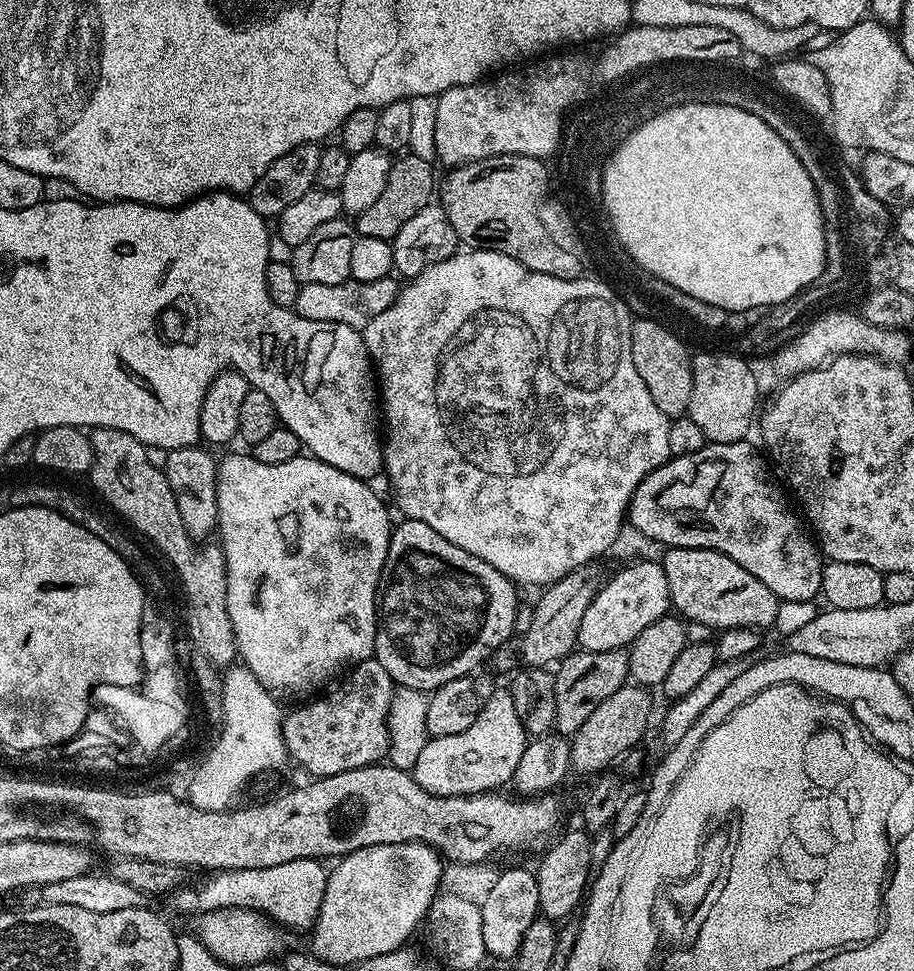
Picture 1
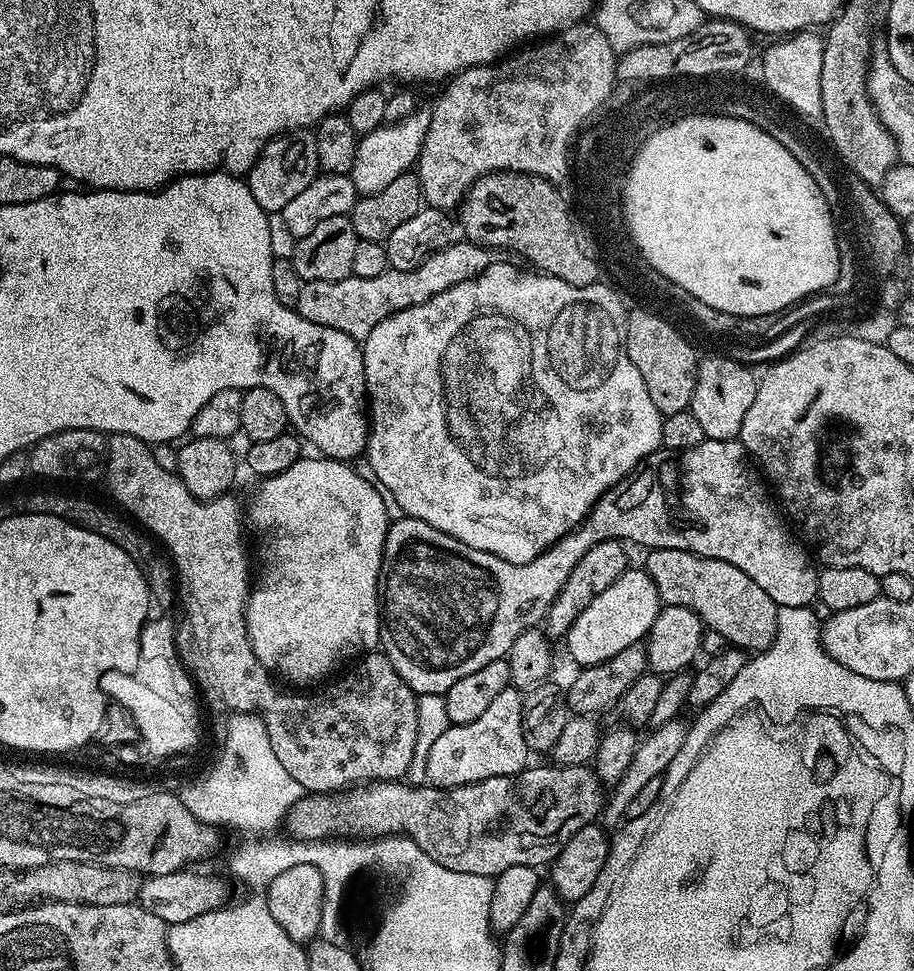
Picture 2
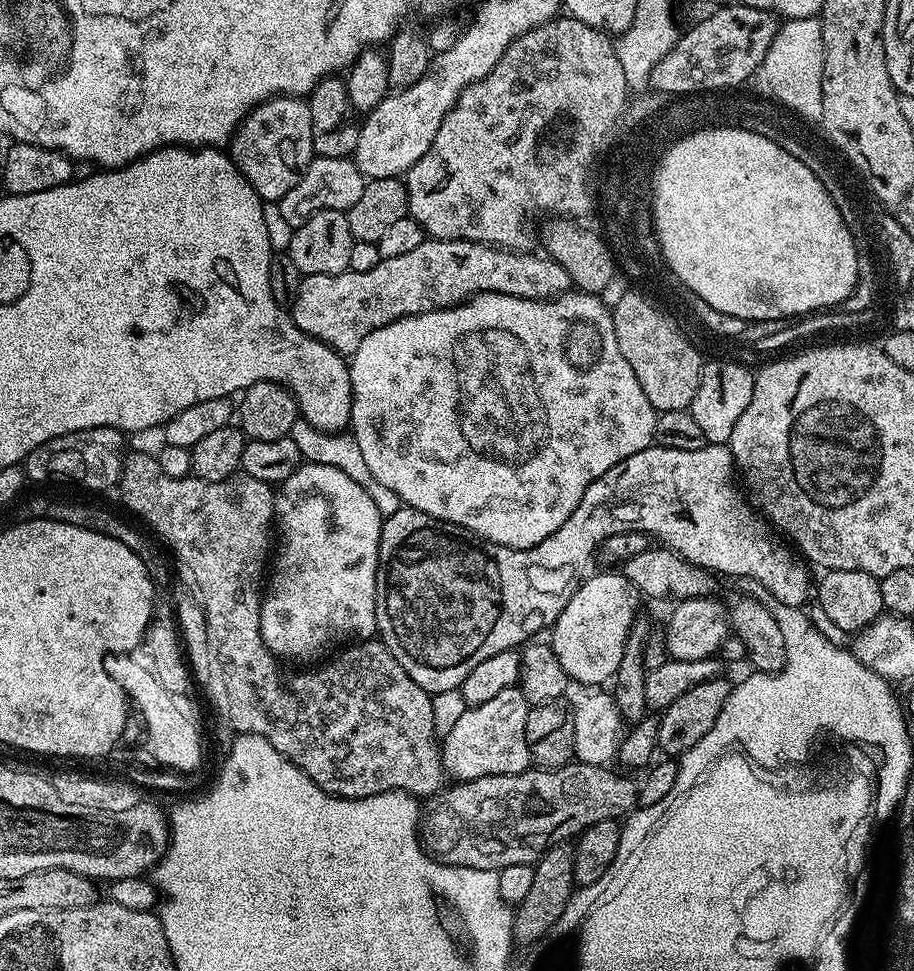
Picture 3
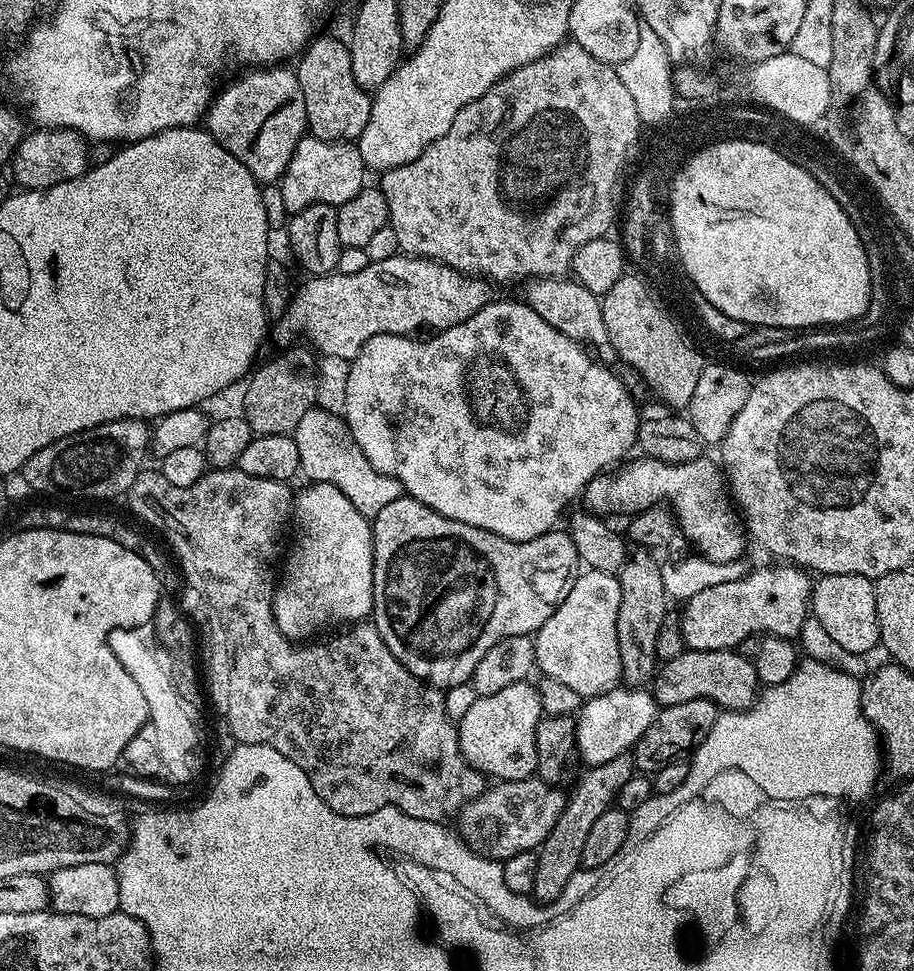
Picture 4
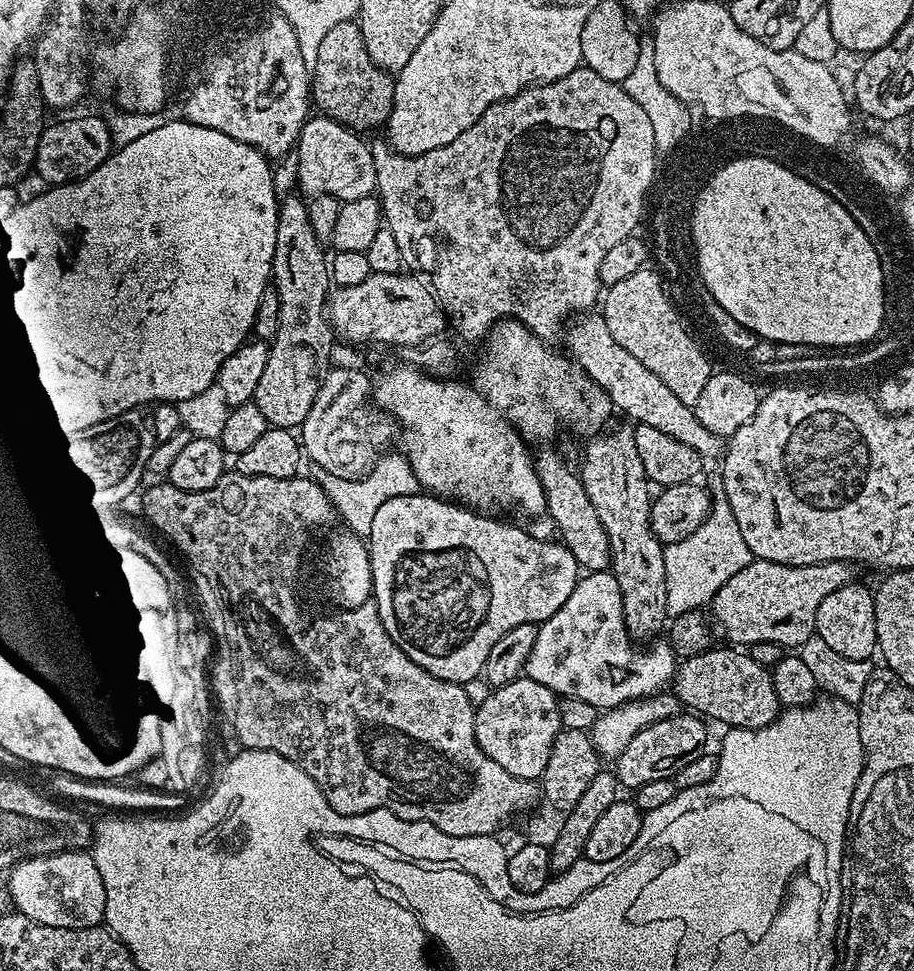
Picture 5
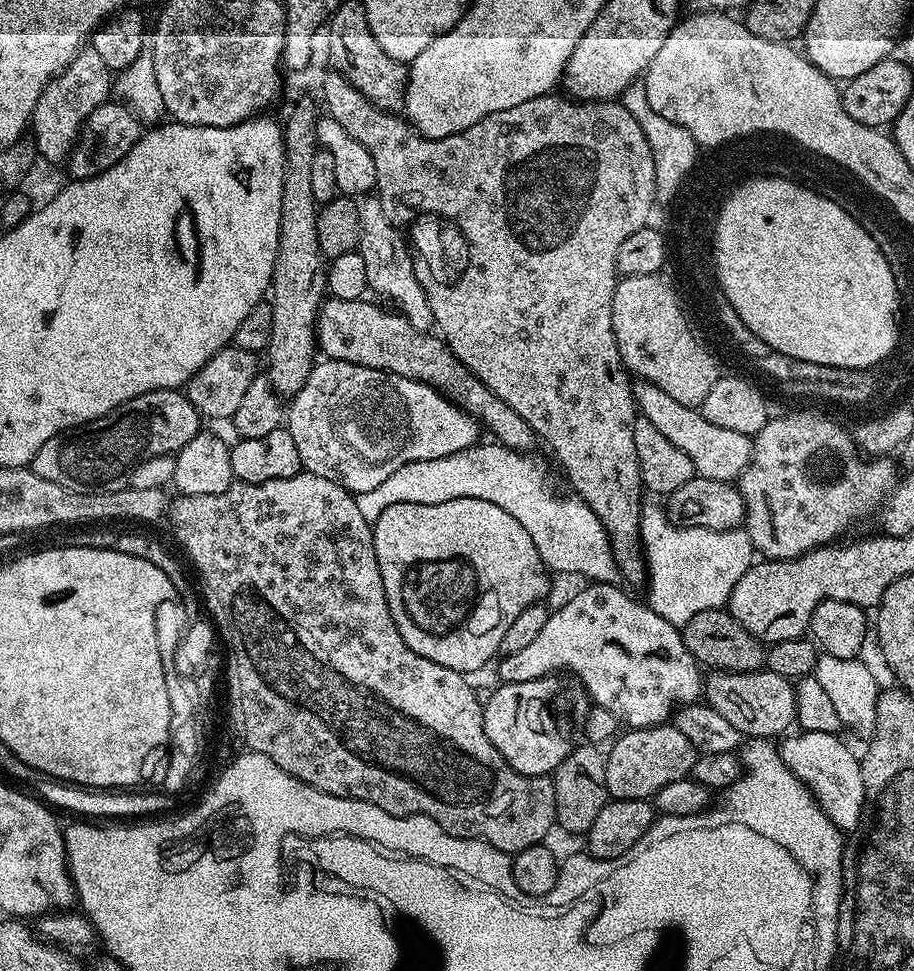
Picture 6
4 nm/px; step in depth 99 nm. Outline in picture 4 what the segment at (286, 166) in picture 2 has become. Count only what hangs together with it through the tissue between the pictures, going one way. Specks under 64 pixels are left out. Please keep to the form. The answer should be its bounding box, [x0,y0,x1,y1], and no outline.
[206,66,308,185]

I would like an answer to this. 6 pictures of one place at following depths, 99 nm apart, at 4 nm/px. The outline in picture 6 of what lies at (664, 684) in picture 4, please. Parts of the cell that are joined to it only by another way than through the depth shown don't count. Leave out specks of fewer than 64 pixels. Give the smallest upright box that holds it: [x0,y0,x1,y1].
[702,670,796,738]

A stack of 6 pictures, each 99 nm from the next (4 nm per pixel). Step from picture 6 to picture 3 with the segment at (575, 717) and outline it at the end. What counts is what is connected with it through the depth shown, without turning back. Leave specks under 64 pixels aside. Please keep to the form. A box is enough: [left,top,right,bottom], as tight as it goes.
[442,687,532,782]

